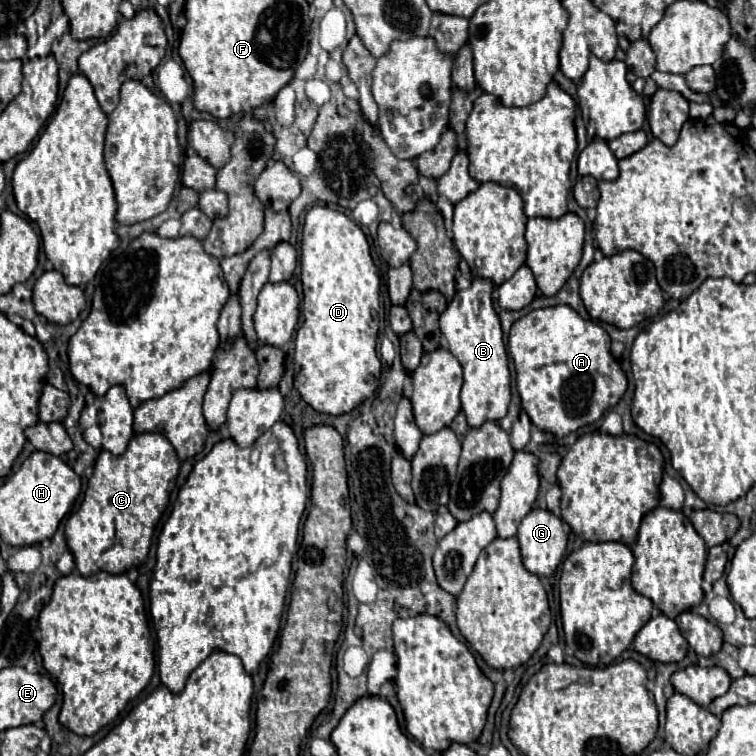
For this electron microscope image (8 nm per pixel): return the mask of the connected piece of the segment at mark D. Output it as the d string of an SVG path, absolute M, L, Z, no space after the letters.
M316 205L308 211L304 229L302 229L302 251L300 251L300 265L302 265L302 285L304 285L304 325L298 329L296 335L296 355L294 365L298 375L294 375L294 387L302 395L302 399L320 413L328 415L344 415L366 401L378 387L382 365L376 355L376 339L380 331L380 279L376 265L370 255L370 245L362 229L350 221L344 213Z

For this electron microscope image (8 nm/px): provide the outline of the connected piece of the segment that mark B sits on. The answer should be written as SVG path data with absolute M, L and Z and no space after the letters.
M476 277L468 289L456 291L446 311L440 315L440 329L448 341L448 349L462 363L464 385L462 385L462 409L470 427L480 427L486 421L500 421L510 403L510 369L508 355L502 339L500 317L492 305L494 283L490 279Z

